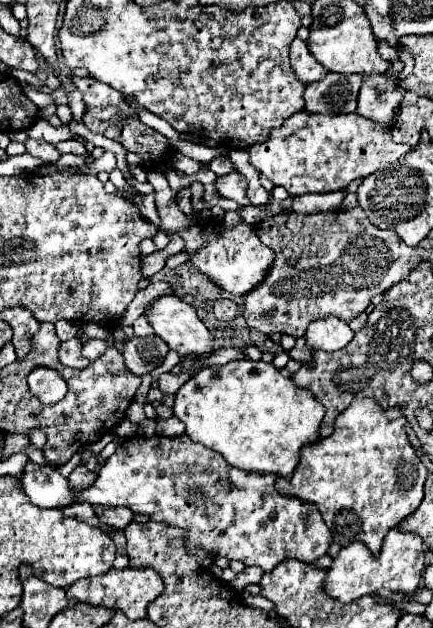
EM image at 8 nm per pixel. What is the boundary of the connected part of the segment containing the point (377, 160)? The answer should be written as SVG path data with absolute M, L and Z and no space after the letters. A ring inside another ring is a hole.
M303 110L285 120L281 128L275 128L265 144L253 144L247 152L257 172L267 176L275 186L283 186L291 196L303 196L345 190L357 178L387 170L409 150L411 146L393 140L391 128L359 114L333 116Z

